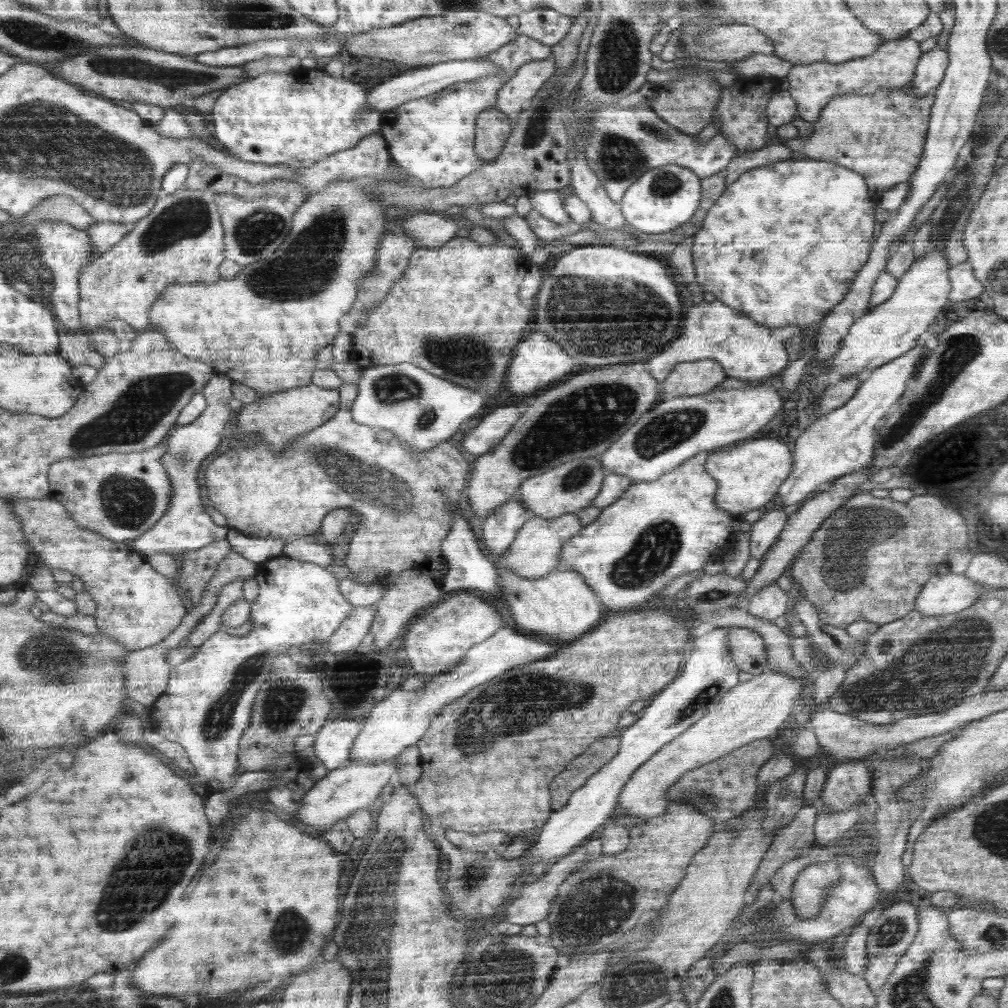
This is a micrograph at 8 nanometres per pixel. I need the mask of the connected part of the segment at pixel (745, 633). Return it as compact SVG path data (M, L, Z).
M730 627L729 649L733 661L744 669L744 672L757 675L762 673L763 664L767 661L766 640L761 634L746 627Z

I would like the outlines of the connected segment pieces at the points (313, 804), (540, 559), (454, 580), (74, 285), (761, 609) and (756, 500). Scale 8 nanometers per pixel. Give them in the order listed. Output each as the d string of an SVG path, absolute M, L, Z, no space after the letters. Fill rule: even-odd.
M395 759L382 762L355 762L348 760L346 764L331 770L317 781L311 791L304 797L296 820L309 826L309 832L316 834L316 830L327 830L328 826L345 820L352 813L364 808L375 808L377 797L382 795L383 788L389 784L396 774Z
M569 512L550 520L534 515L526 524L523 524L507 550L495 558L497 561L496 566L499 566L500 570L509 568L522 578L539 579L555 569L564 544L567 544L572 537L575 537L582 528L583 526L580 524L575 512Z
M459 512L456 515L455 524L441 547L449 565L448 573L439 581L442 592L446 595L458 591L474 591L485 594L485 596L500 594L498 572L492 568L492 562L488 562L488 558L484 556L484 550L478 546L478 541L474 538L474 533L470 530L468 522L462 517L462 513Z
M47 220L36 228L37 241L40 247L42 262L48 266L54 274L55 287L50 292L53 301L52 309L59 323L74 332L81 332L82 316L80 300L82 300L81 276L82 271L93 262L95 256L95 244L89 231L78 229L69 222Z
M776 583L768 585L748 601L746 611L752 616L772 621L780 618L791 605L786 591L781 590Z
M764 436L752 439L742 446L714 451L708 455L706 465L707 473L714 476L719 482L719 490L717 490L715 501L717 507L736 516L743 516L744 512L750 512L750 510L756 510L756 508L764 509L764 504L770 502L774 498L774 494L779 492L780 484L787 480L792 469L792 454L790 454L788 446L782 444L780 438L766 438Z

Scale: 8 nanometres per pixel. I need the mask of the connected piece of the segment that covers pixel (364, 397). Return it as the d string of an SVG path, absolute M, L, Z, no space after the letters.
M402 363L363 370L352 414L356 414L360 424L384 426L398 438L400 446L405 446L404 440L410 444L405 446L407 449L421 453L434 450L440 442L448 442L460 424L470 418L468 412L478 412L482 404L482 396L471 388L438 378L414 364Z

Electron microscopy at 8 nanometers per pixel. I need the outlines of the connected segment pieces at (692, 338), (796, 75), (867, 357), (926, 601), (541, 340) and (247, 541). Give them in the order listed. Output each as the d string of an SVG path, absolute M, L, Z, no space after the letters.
M718 300L703 301L692 306L684 318L684 336L672 340L672 344L656 357L646 362L648 372L661 383L677 365L712 358L716 360L727 377L759 382L764 377L772 377L788 366L788 354L784 342L802 332L798 326L790 325L780 329L764 327L740 314Z
M906 36L884 42L867 57L839 63L815 62L794 65L790 72L787 72L787 91L798 106L799 117L814 124L819 120L825 105L832 102L832 98L836 98L836 95L844 95L846 92L872 95L874 92L879 92L880 88L900 90L903 87L909 87L911 80L915 77L915 68L921 56L920 42Z
M930 244L930 251L917 258L910 268L898 279L894 293L882 304L871 308L864 317L852 325L848 330L846 339L841 343L839 352L828 363L828 372L837 372L841 378L848 378L862 373L864 370L874 370L888 362L902 357L903 354L915 348L920 336L928 330L928 326L934 322L934 318L940 314L942 306L946 304L952 288L948 278L949 264L947 254L938 246Z
M942 572L924 585L920 598L915 598L914 609L926 616L954 614L974 604L984 592L986 588L970 581L964 574Z
M534 332L530 334L524 342L520 342L520 350L516 350L516 362L512 362L510 372L507 374L507 385L510 392L514 394L532 394L536 390L548 388L554 382L562 380L562 376L566 376L568 372L572 372L574 368L574 360L572 356L568 356L560 344L552 342L544 332Z
M234 528L231 529L228 539L231 540L233 550L256 564L283 554L287 543L283 538L251 537Z

